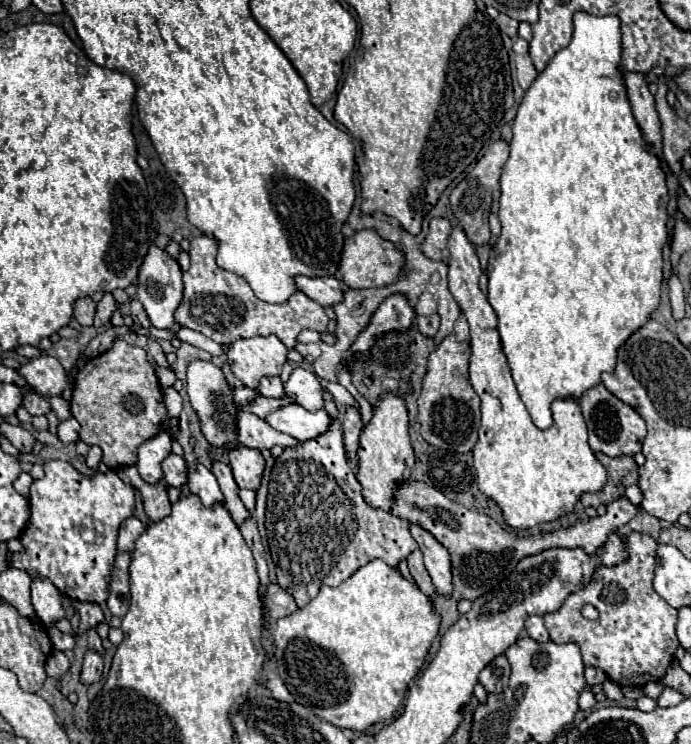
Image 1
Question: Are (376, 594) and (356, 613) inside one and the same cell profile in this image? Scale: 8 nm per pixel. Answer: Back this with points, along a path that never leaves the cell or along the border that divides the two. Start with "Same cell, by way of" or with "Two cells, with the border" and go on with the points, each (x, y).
Same cell, by way of (369, 601)

